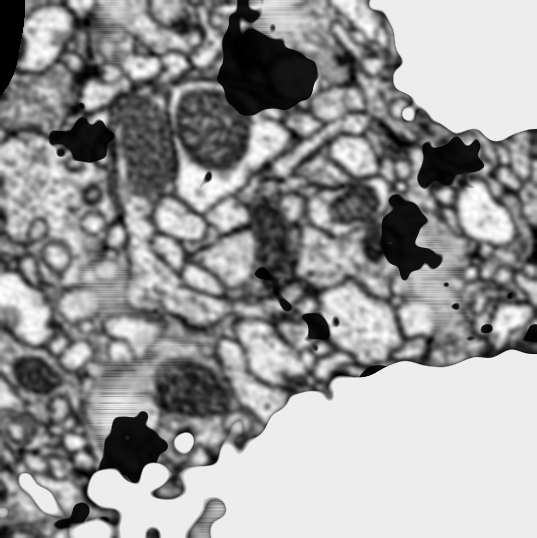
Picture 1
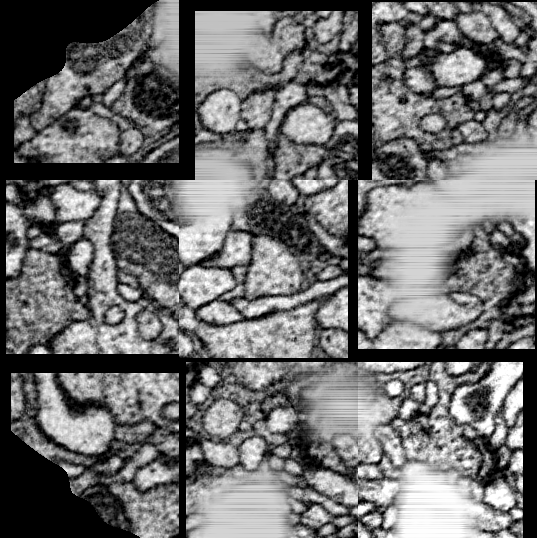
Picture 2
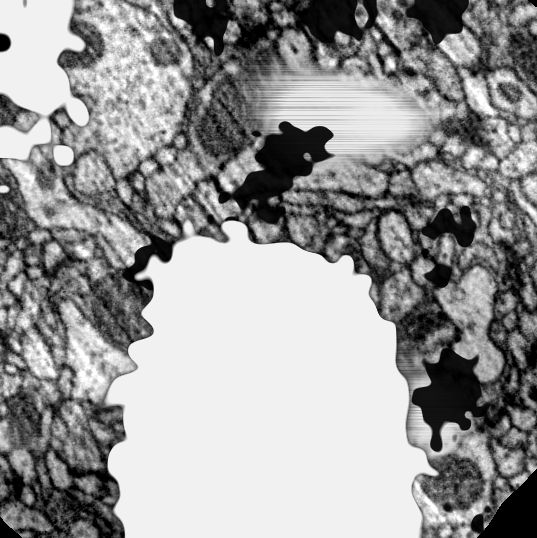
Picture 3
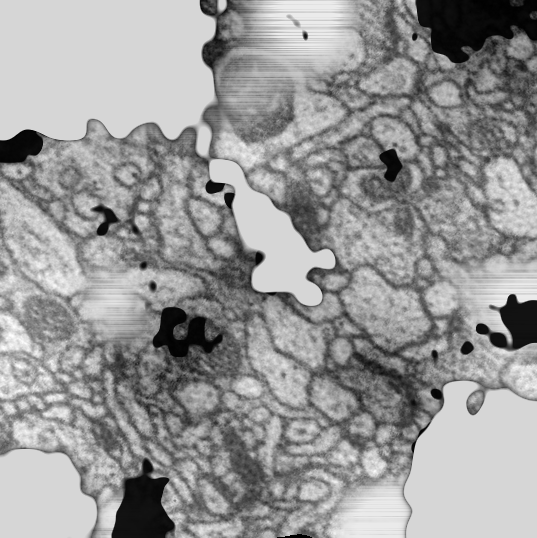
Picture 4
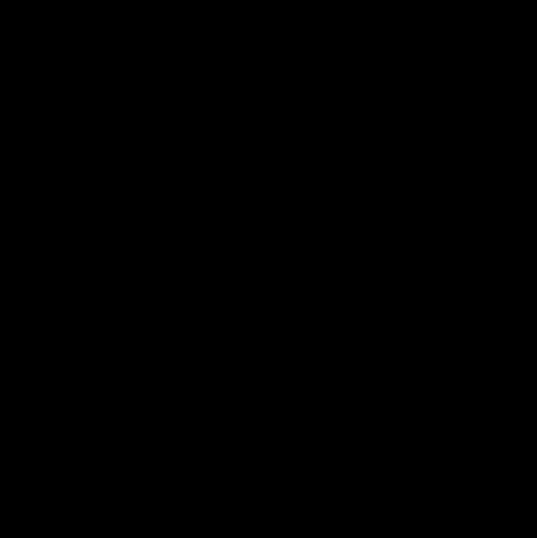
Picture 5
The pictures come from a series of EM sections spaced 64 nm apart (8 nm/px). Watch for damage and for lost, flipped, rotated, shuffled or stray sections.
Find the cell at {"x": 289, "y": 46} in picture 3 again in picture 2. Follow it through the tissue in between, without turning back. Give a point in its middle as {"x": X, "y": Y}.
{"x": 71, "y": 205}

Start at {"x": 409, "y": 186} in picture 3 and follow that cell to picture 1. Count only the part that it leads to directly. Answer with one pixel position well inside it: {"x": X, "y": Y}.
{"x": 303, "y": 124}

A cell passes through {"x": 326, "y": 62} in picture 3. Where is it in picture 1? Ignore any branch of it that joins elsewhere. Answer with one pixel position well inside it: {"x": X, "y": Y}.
{"x": 175, "y": 64}

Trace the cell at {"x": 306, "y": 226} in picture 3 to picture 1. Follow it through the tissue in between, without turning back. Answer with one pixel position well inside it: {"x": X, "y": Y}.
{"x": 293, "y": 206}

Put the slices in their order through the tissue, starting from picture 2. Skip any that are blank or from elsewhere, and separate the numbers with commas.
2, 1, 4, 3

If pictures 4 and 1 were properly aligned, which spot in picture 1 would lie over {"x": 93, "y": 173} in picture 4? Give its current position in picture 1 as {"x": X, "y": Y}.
{"x": 59, "y": 225}

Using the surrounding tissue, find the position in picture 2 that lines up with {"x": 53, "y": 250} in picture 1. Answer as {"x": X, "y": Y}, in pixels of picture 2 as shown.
{"x": 166, "y": 410}

